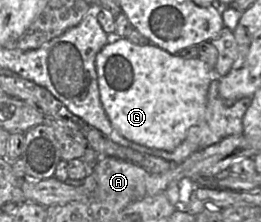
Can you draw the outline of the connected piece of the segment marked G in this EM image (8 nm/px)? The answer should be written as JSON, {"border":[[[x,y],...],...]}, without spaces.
{"border":[[[120,38],[112,44],[106,44],[97,54],[96,71],[105,113],[112,126],[129,141],[172,152],[186,139],[189,129],[205,117],[214,71],[200,58],[185,59],[151,43],[135,44],[127,38]]]}

